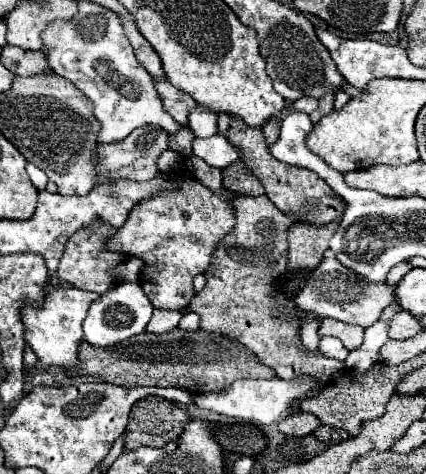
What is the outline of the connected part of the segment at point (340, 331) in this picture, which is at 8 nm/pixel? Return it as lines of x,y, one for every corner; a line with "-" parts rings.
330,317
322,319
320,329
318,329
318,335
320,337
326,337
326,335
338,337
348,351
354,351
364,341
364,329
354,327
354,325
348,325
348,323
342,323
342,321
334,321

